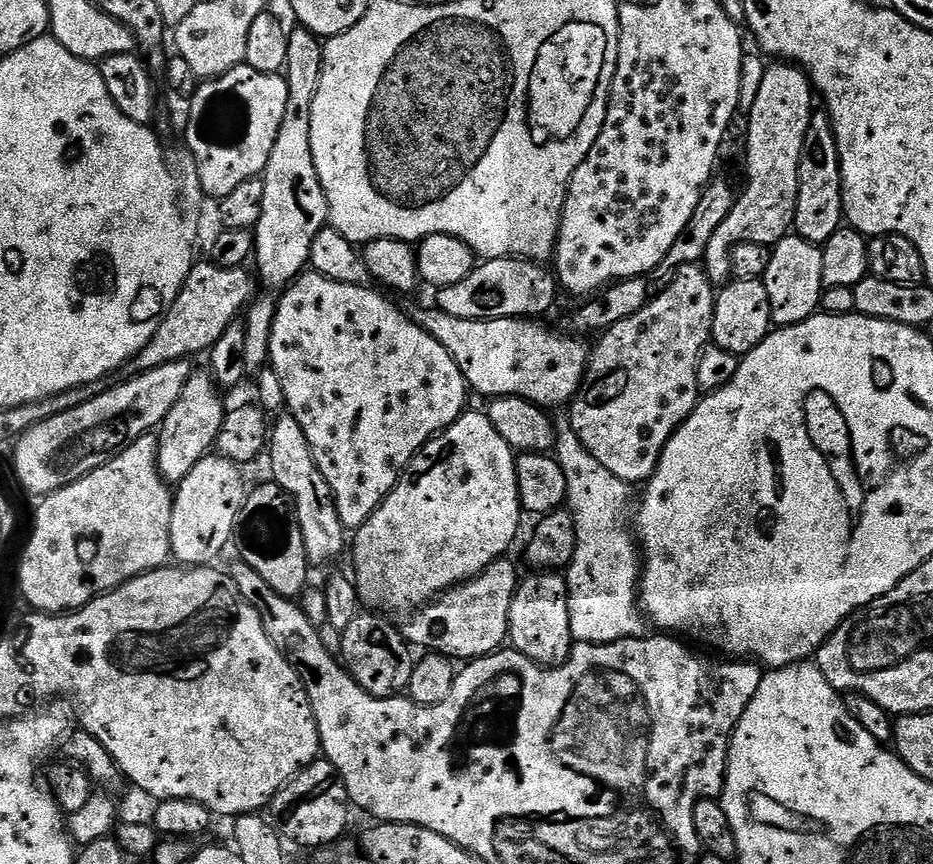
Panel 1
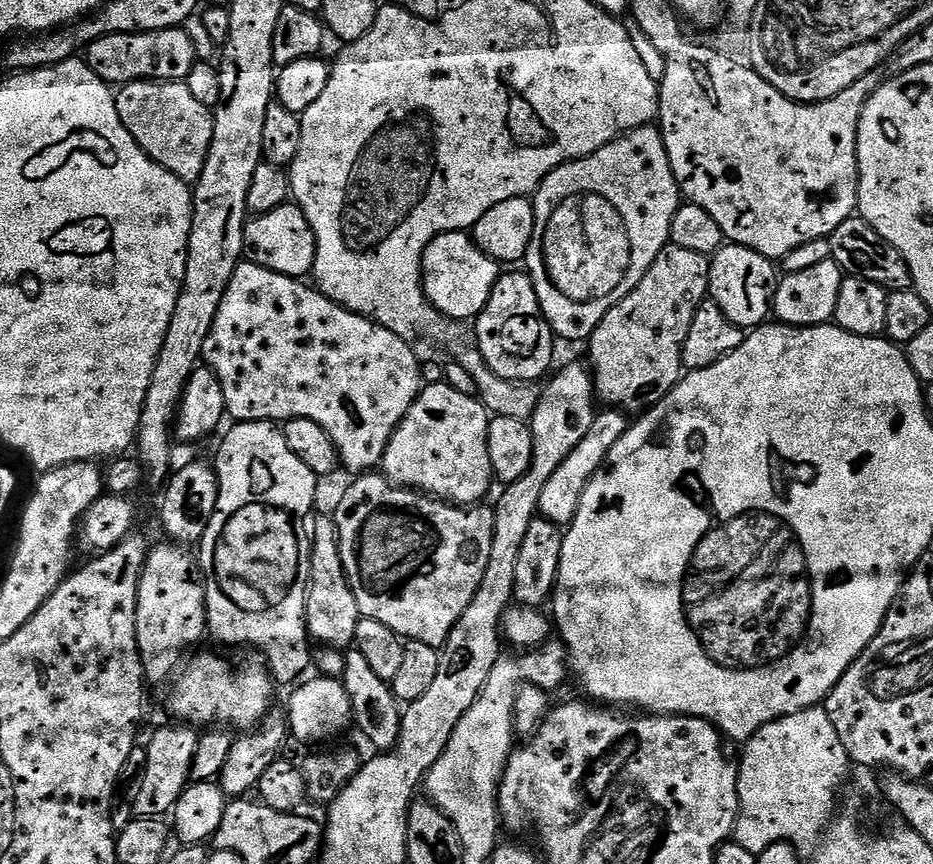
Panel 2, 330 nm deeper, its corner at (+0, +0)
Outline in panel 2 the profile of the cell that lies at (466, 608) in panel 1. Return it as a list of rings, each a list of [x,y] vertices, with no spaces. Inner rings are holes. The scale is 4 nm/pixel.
[[[360,474],[356,480],[340,496],[336,504],[334,519],[340,534],[340,553],[342,554],[342,566],[346,570],[346,578],[350,582],[350,590],[354,590],[354,598],[358,602],[358,610],[361,617],[374,622],[382,622],[382,626],[390,626],[396,635],[405,641],[417,640],[426,642],[426,646],[434,646],[437,650],[443,649],[450,630],[462,618],[466,606],[474,598],[478,586],[482,582],[482,574],[486,574],[486,562],[490,562],[490,542],[494,538],[494,511],[485,506],[457,506],[434,496],[429,496],[419,490],[410,488],[397,488],[392,481],[383,474]]]

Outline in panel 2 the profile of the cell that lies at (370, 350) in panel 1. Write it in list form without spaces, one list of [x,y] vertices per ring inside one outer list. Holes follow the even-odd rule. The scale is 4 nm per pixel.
[[[241,262],[234,270],[230,278],[230,286],[226,286],[226,294],[222,298],[222,306],[218,306],[218,314],[214,318],[214,326],[210,326],[210,338],[206,338],[203,363],[222,382],[222,394],[224,395],[224,407],[227,415],[233,421],[242,420],[270,420],[283,422],[285,420],[313,420],[330,434],[334,442],[336,452],[340,455],[341,465],[349,468],[352,474],[368,474],[372,468],[384,459],[384,451],[390,442],[390,438],[396,433],[396,427],[404,421],[404,416],[410,410],[410,406],[420,397],[422,381],[420,381],[420,360],[409,341],[404,340],[398,334],[386,330],[374,320],[368,320],[364,316],[354,314],[346,310],[341,304],[335,304],[330,298],[326,298],[315,287],[304,285],[303,279],[294,276],[283,276],[274,270],[266,270],[262,266],[251,262]]]

